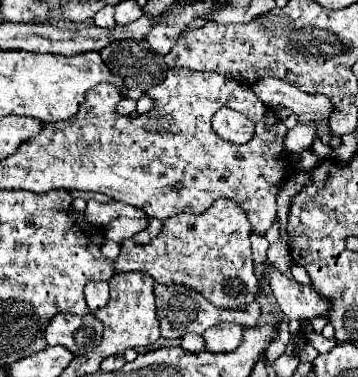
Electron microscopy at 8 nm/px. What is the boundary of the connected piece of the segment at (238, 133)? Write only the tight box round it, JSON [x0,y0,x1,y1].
[212,107,254,143]

